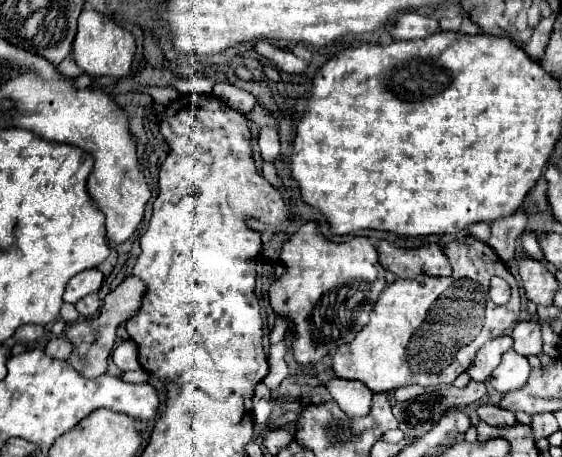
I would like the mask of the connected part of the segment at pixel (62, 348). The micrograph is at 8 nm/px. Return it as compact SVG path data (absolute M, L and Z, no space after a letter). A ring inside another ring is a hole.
M64 336L60 338L52 338L48 344L46 344L46 354L52 356L52 358L62 358L66 360L70 356L70 350L74 346L70 346L70 340L66 340Z

